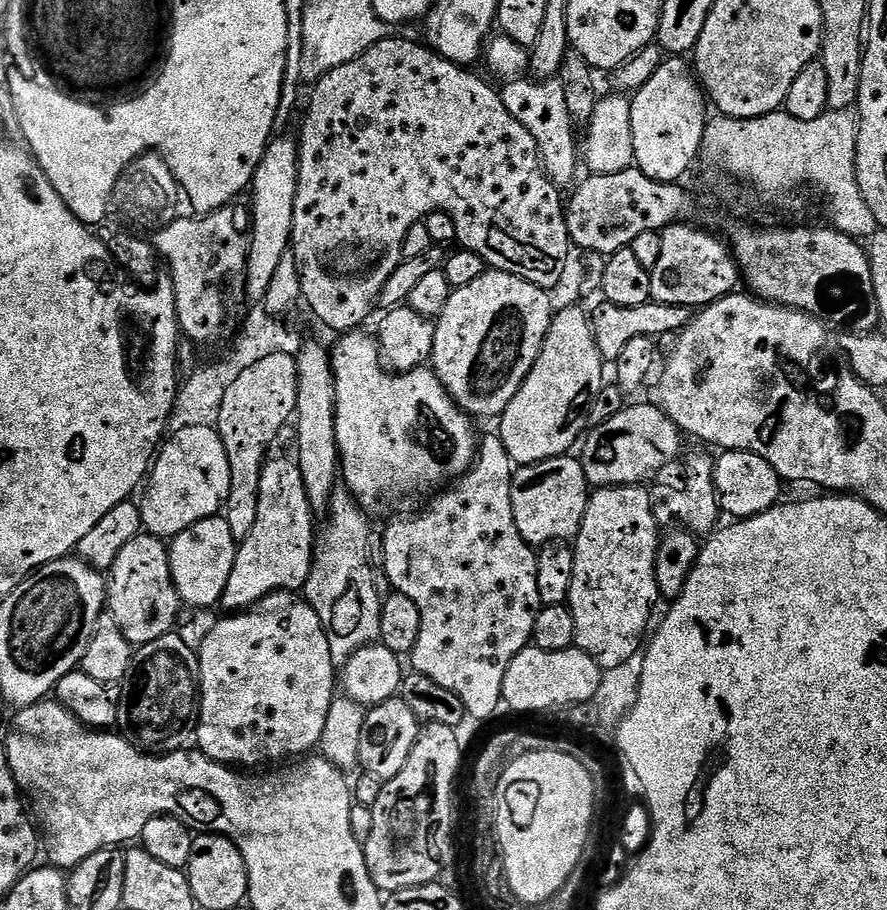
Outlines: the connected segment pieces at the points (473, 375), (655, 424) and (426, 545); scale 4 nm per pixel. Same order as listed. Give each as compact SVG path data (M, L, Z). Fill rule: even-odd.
M486 270L482 278L470 282L470 286L462 286L453 291L450 302L446 302L446 310L442 310L436 320L430 367L469 416L503 416L514 394L518 394L522 382L526 382L526 374L530 374L534 362L538 362L538 354L552 325L554 307L552 308L552 300L548 296L551 295L543 288L509 272L495 270Z
M636 404L633 408L632 405L625 406L618 414L595 425L587 433L583 441L582 463L593 489L647 485L647 480L654 479L667 464L681 459L680 427L664 413L663 408L652 404Z
M492 434L479 441L476 459L472 461L471 468L459 477L451 486L445 487L439 494L433 495L425 512L417 516L404 516L401 520L392 520L388 528L383 529L384 534L384 570L389 582L395 591L406 594L418 606L418 614L422 614L422 630L418 634L418 642L410 654L412 668L421 672L426 678L434 678L438 686L446 686L446 690L458 694L462 698L462 706L469 717L476 720L488 720L499 708L502 708L504 695L502 694L502 682L506 678L506 670L510 662L523 648L532 644L534 634L534 622L541 610L540 599L538 598L538 566L536 565L537 553L532 545L527 544L518 534L518 526L514 526L514 506L510 502L510 490L512 489L512 474L514 465L506 446L500 440L499 435Z

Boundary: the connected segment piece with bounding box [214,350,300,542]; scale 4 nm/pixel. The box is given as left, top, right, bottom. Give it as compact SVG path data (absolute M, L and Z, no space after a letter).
M285 350L254 362L250 370L242 370L242 375L226 390L226 398L222 398L222 410L214 425L226 446L226 458L230 458L230 494L222 515L237 542L254 530L254 521L258 519L258 486L262 486L264 461L270 456L268 444L274 443L276 435L287 424L289 427L295 417L299 386L295 355Z

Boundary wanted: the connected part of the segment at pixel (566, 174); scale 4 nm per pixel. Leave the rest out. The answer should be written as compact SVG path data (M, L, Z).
M516 78L507 81L500 93L503 105L526 130L530 131L538 142L540 159L544 163L544 171L558 186L565 186L576 174L576 166L580 164L578 140L574 138L576 126L570 118L566 105L565 87L558 78L541 80L524 80Z

